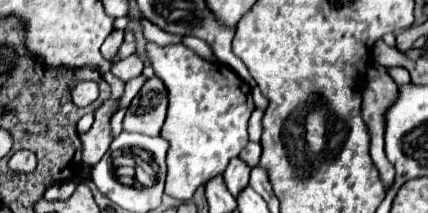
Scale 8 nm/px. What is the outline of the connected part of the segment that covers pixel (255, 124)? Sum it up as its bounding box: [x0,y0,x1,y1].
[250,110,262,142]

